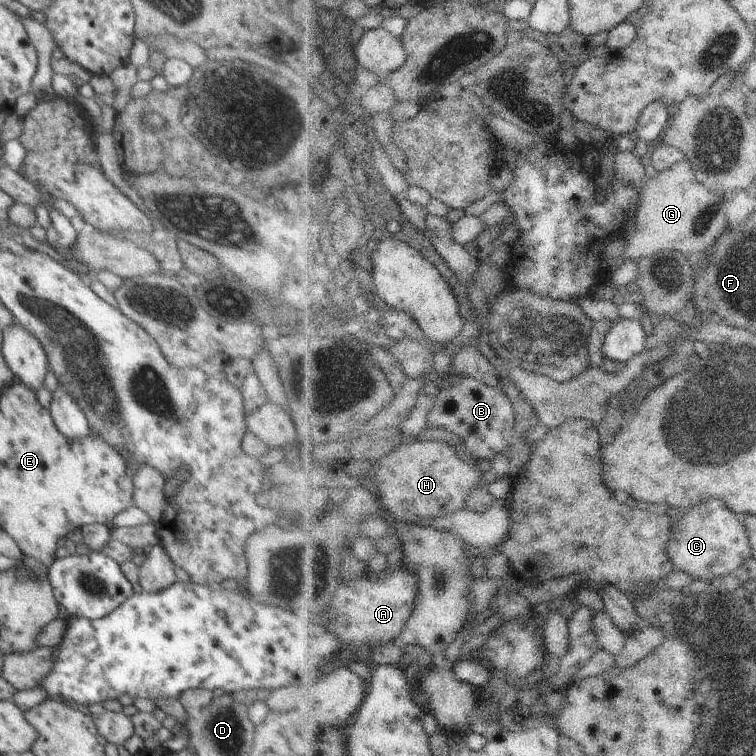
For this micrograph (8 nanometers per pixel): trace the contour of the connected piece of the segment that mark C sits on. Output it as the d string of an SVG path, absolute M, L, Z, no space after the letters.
M713 497L706 499L695 507L688 507L679 516L674 538L670 542L670 559L673 571L683 571L692 574L694 578L706 581L709 584L720 576L730 576L746 564L753 550L750 548L749 536L746 536L746 524L742 516L738 515L725 499Z

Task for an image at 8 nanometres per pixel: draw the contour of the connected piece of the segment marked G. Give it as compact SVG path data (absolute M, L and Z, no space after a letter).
M687 160L660 173L654 180L648 179L642 196L636 220L637 231L626 249L626 255L635 262L664 250L678 250L690 257L702 257L718 242L730 224L723 208L723 196L700 182L692 162Z

